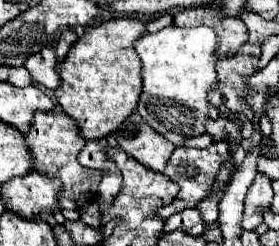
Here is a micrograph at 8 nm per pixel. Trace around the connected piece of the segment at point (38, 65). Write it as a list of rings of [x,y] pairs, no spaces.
[[[45,47],[33,57],[25,61],[25,67],[29,69],[31,77],[45,85],[47,89],[57,89],[61,85],[61,77],[57,73],[57,57],[55,57],[55,47]]]

